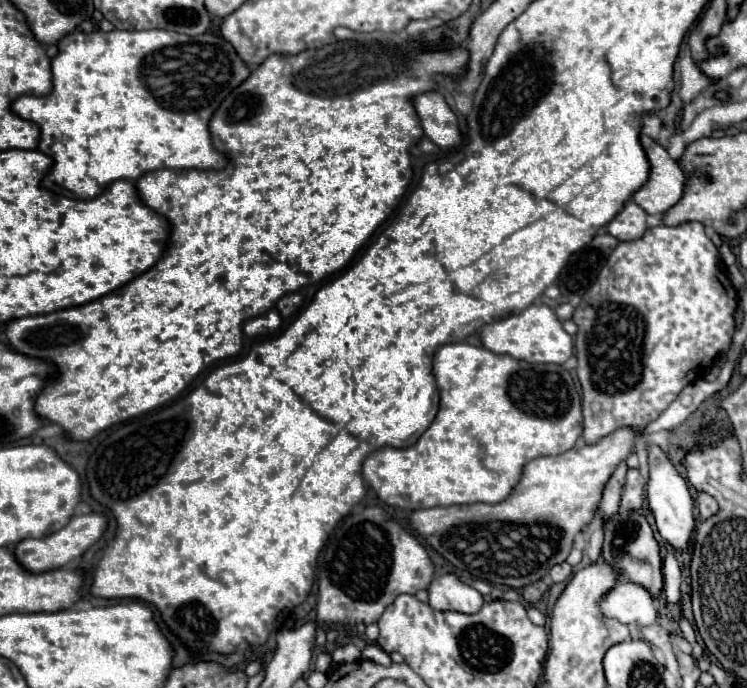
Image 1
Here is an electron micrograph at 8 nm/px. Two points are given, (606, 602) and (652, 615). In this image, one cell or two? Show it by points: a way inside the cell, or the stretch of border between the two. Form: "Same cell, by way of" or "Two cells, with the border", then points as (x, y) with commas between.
Same cell, by way of (628, 603)

